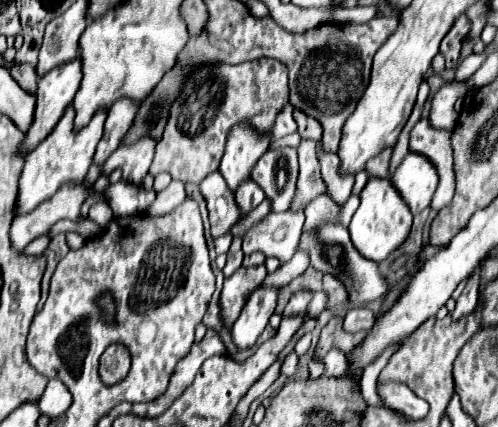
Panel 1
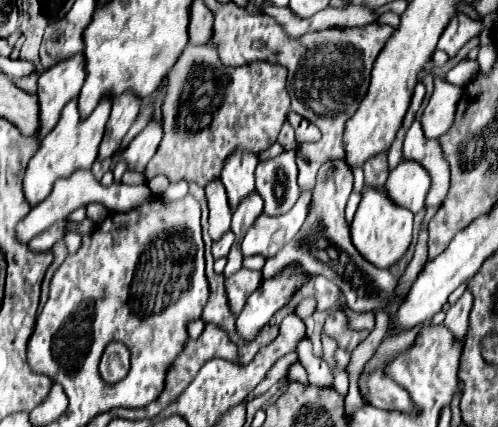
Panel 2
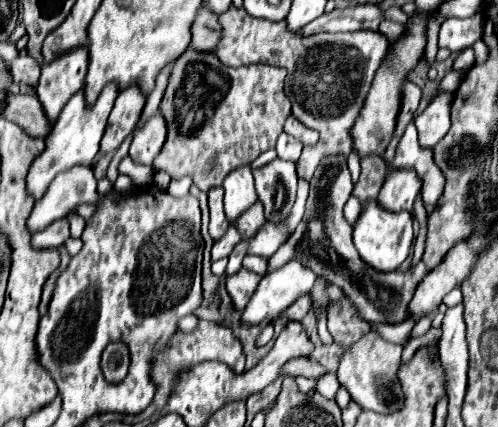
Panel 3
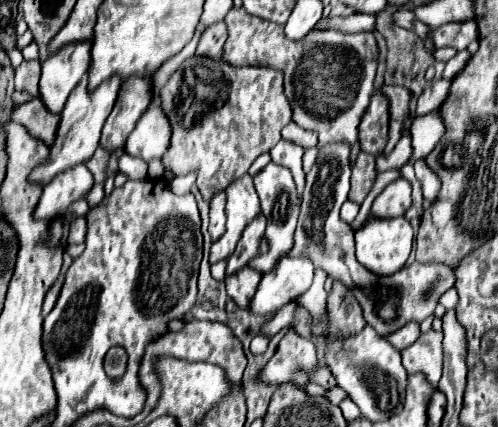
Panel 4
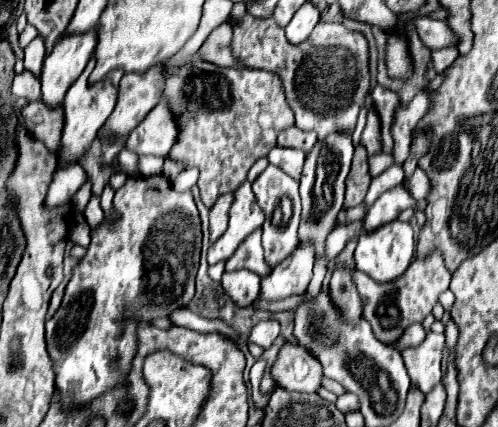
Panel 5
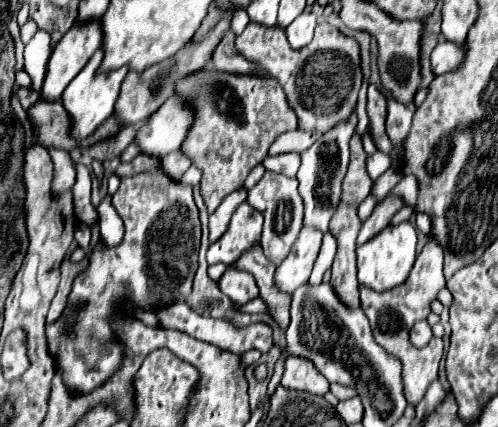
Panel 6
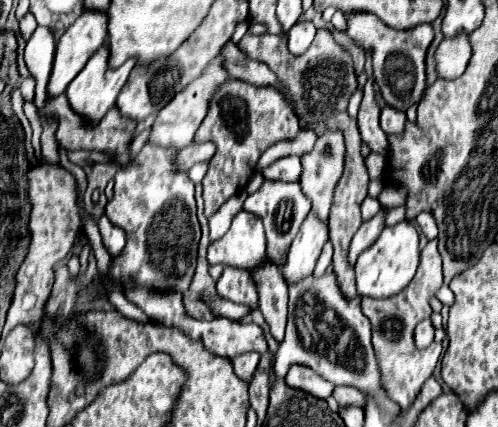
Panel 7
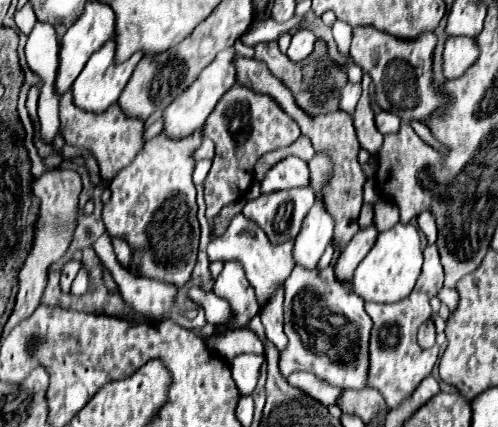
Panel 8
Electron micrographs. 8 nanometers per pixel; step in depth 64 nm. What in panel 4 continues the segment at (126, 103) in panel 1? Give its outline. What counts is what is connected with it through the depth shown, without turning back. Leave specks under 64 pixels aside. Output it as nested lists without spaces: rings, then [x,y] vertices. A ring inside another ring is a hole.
[[[136,76],[122,84],[114,110],[108,116],[100,138],[100,146],[104,150],[114,152],[124,148],[126,138],[134,130],[138,118],[148,108],[150,98],[152,98],[152,84],[144,84],[144,80],[136,80]]]

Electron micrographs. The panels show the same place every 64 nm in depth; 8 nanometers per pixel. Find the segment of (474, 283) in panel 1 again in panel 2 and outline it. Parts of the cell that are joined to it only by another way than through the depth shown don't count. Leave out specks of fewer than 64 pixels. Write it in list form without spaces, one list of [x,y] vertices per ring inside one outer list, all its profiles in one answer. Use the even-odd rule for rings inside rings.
[[[466,290],[466,292],[460,296],[460,300],[458,300],[456,304],[452,304],[452,308],[446,312],[444,322],[446,322],[446,326],[448,326],[458,338],[462,338],[462,336],[466,334],[466,330],[468,330],[468,316],[470,316],[472,304],[474,304],[474,302],[472,302],[472,292]]]

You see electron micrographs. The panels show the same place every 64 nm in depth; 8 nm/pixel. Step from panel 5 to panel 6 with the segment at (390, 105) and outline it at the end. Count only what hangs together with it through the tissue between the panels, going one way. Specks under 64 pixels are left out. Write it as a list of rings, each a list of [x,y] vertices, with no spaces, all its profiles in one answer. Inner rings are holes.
[[[369,84],[367,91],[368,129],[376,140],[378,150],[384,152],[384,154],[390,154],[392,142],[386,134],[386,110],[388,110],[386,96],[378,90],[378,86]]]

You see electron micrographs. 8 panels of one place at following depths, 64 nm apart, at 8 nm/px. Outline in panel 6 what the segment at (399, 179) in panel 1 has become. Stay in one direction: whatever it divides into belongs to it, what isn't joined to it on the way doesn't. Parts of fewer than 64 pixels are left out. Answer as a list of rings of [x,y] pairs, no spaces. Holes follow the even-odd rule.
[[[388,194],[384,200],[380,200],[374,208],[374,212],[370,214],[370,218],[366,222],[362,222],[362,230],[358,234],[358,244],[364,244],[366,240],[370,240],[374,234],[378,234],[380,230],[384,230],[392,216],[404,206],[404,200],[400,196]]]

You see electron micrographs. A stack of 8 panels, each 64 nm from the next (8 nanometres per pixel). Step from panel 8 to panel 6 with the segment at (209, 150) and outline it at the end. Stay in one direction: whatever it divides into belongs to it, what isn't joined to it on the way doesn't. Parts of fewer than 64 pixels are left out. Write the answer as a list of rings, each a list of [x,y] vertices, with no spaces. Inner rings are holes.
[[[174,152],[174,154],[168,154],[168,156],[162,158],[162,166],[164,166],[164,172],[168,172],[170,178],[178,180],[186,172],[186,168],[190,166],[190,160],[184,154]]]

